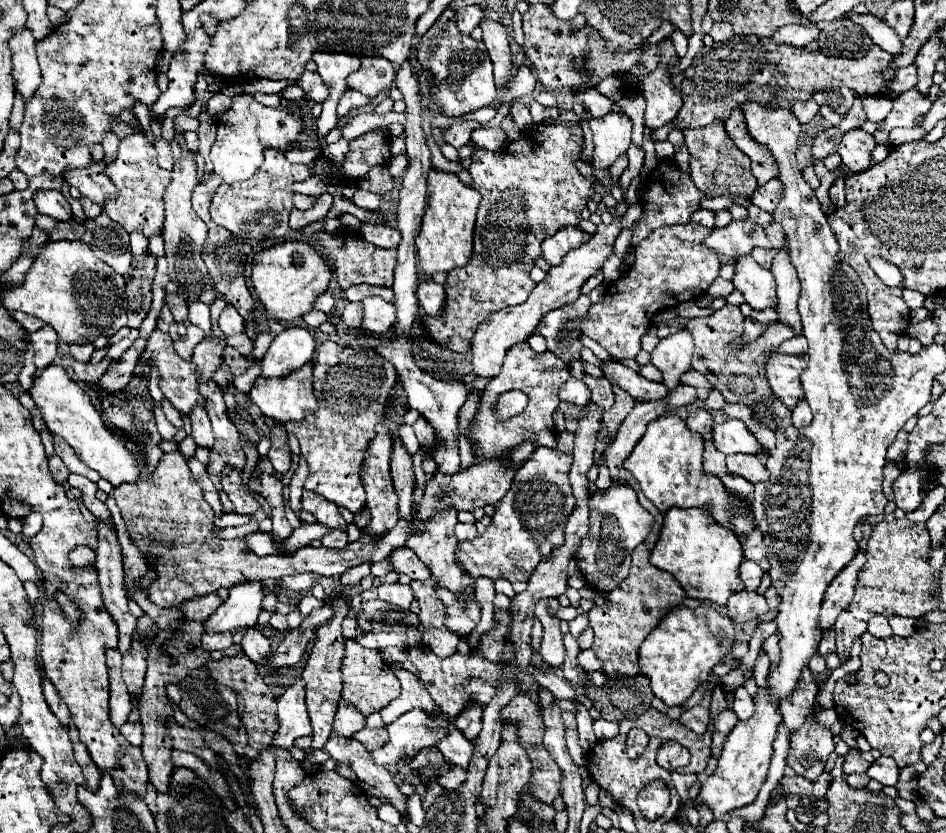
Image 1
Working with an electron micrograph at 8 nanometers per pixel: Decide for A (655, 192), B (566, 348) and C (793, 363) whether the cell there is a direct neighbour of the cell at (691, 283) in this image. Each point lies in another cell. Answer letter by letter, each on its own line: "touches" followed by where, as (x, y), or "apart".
A: touches (659, 227)
B: touches (583, 319)
C: apart

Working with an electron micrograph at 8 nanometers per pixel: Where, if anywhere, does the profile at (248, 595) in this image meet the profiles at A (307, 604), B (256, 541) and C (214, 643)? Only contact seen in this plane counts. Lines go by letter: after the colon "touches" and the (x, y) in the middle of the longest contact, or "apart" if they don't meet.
A: apart
B: apart
C: touches (217, 632)

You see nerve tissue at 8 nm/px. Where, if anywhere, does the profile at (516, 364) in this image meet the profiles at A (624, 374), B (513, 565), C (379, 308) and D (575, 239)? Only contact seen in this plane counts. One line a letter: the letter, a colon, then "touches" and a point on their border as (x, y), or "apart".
A: apart
B: touches (546, 447)
C: apart
D: apart

